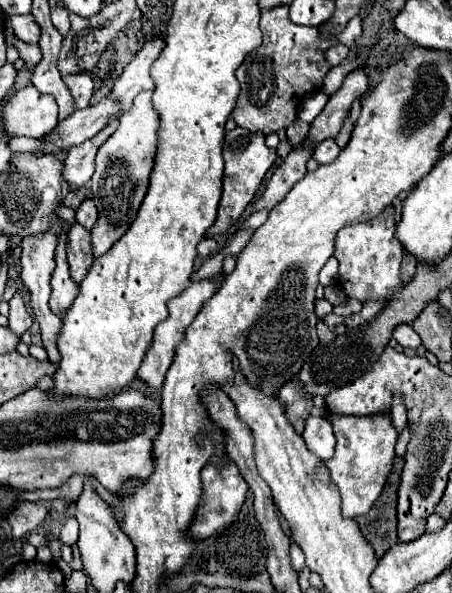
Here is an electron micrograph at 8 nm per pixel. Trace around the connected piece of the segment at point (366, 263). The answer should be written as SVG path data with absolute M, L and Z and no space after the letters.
M386 207L378 217L360 225L344 227L336 233L334 257L338 259L338 285L350 299L358 299L362 305L370 299L384 303L390 299L390 289L400 287L400 263L404 249L396 241L394 229L394 207Z

